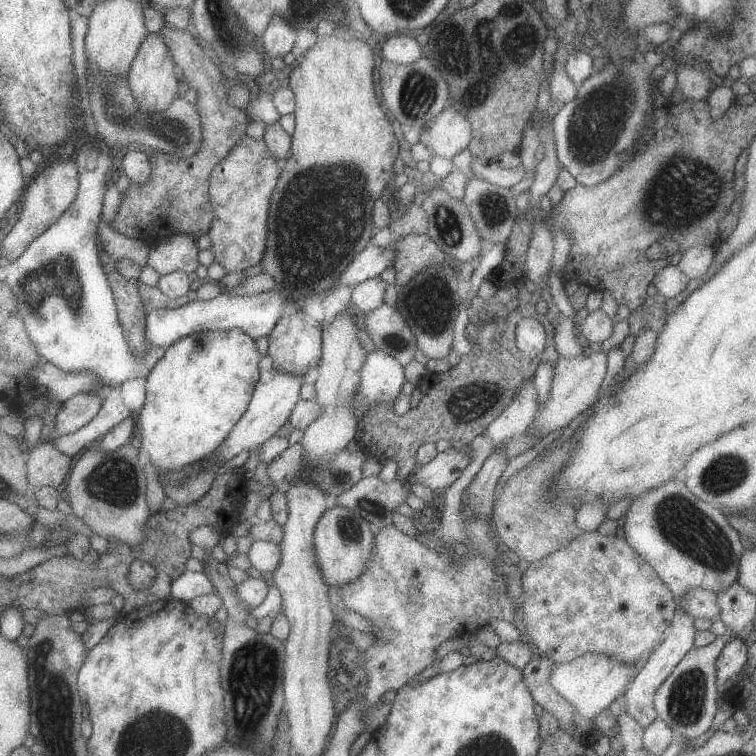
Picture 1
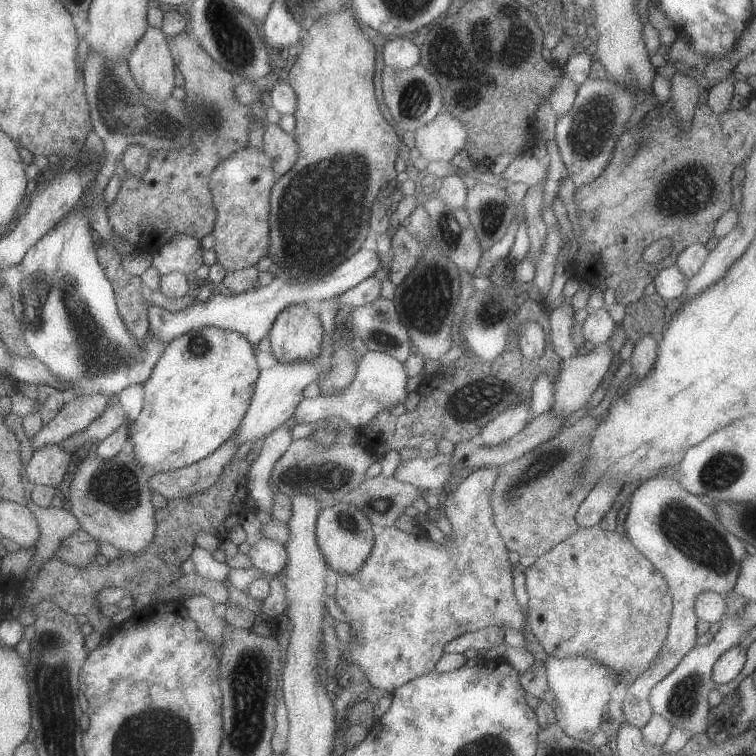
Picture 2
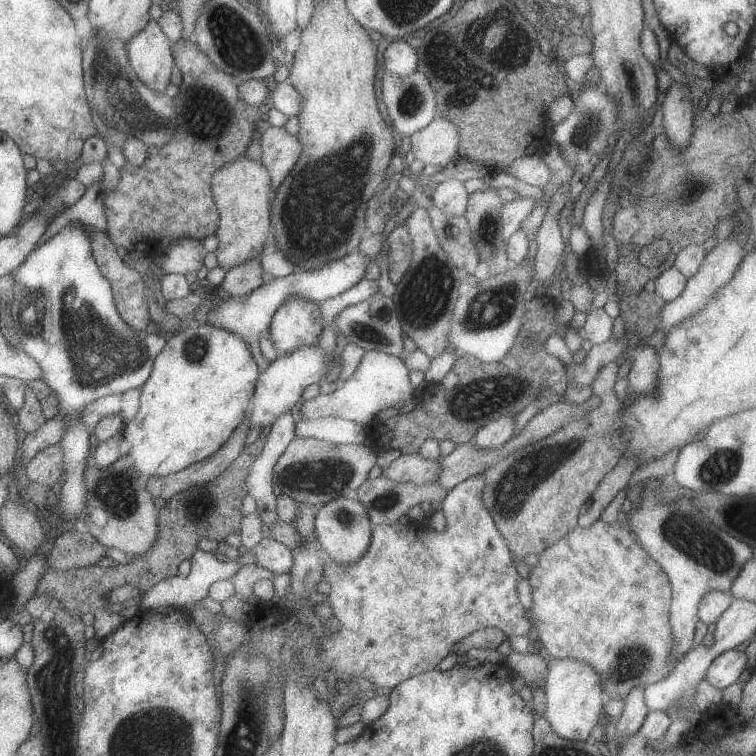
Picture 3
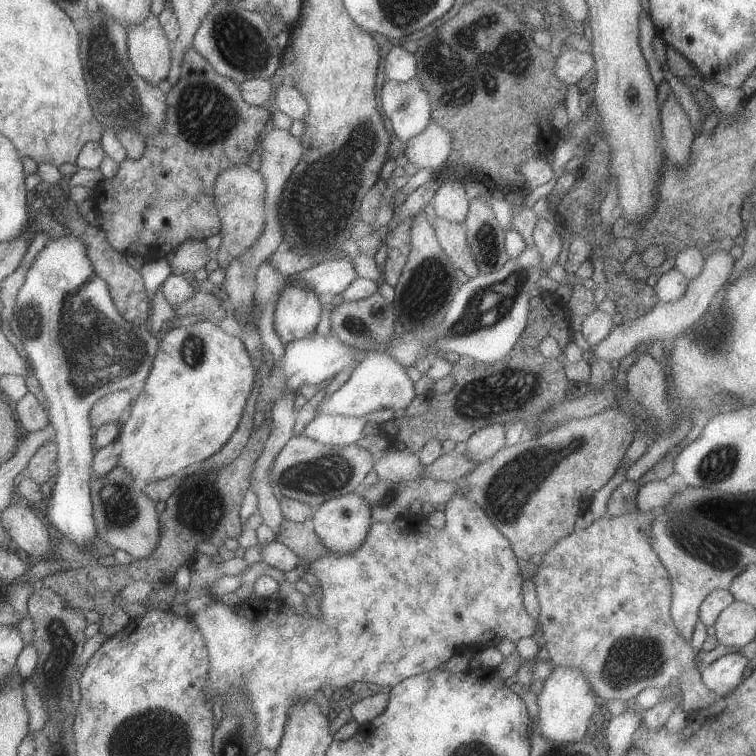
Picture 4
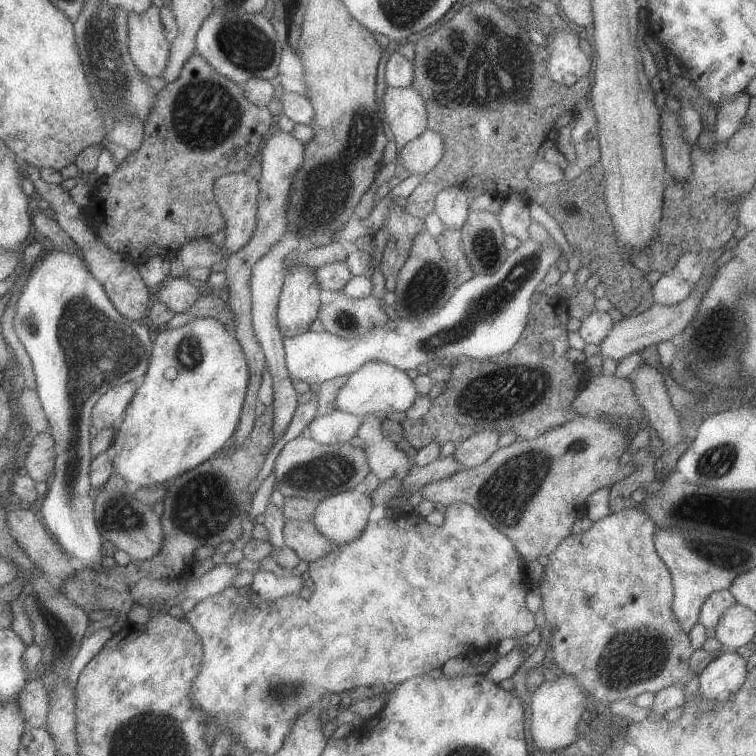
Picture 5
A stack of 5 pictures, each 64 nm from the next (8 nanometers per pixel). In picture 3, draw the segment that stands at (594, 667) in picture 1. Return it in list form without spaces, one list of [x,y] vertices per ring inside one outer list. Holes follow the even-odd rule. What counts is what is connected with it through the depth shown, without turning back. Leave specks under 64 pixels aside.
[[[572,658],[556,660],[547,659],[548,676],[544,679],[543,690],[546,696],[544,718],[548,720],[552,730],[566,740],[586,741],[594,727],[602,725],[606,720],[604,703],[606,694],[602,690],[602,678],[592,670],[586,662]]]

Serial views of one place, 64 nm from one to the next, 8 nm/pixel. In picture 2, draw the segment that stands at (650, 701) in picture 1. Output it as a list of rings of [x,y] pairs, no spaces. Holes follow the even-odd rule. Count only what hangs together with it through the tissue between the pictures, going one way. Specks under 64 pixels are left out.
[[[659,475],[655,478],[650,478],[642,483],[638,489],[632,494],[628,500],[630,512],[626,518],[626,535],[630,538],[634,547],[654,564],[657,570],[662,572],[670,591],[672,592],[673,608],[672,619],[670,620],[669,634],[662,646],[662,650],[658,652],[658,656],[654,658],[650,670],[642,676],[638,676],[638,680],[627,687],[626,699],[624,700],[624,714],[622,720],[642,729],[648,720],[652,718],[652,706],[650,706],[649,697],[650,690],[665,678],[672,670],[676,669],[680,660],[692,650],[697,644],[699,622],[696,616],[694,604],[696,598],[702,592],[713,591],[726,595],[733,591],[736,582],[738,581],[742,560],[748,558],[749,554],[746,551],[746,544],[731,534],[720,522],[716,512],[708,504],[704,504],[698,496],[687,492],[680,484],[678,479],[673,477],[663,477]]]

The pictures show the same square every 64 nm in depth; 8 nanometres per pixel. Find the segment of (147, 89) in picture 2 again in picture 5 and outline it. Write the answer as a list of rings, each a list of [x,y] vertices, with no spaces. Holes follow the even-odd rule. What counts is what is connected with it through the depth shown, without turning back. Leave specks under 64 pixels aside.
[[[153,4],[142,14],[130,12],[128,18],[128,39],[129,52],[134,62],[134,65],[143,76],[146,77],[160,77],[166,68],[170,53],[170,43],[166,39],[164,33],[164,24],[162,24],[162,16],[160,16],[162,8],[156,8]]]

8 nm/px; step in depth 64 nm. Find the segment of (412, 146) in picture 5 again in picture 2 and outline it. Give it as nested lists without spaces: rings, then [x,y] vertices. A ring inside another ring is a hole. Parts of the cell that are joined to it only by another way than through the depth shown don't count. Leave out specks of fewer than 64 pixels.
[[[450,112],[439,113],[432,122],[415,131],[416,150],[428,162],[450,161],[466,145],[466,126]]]

